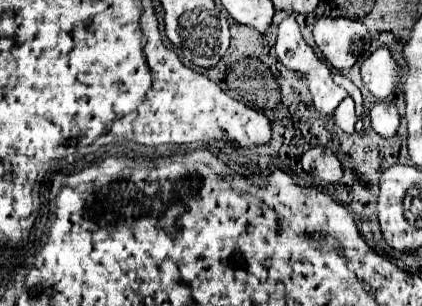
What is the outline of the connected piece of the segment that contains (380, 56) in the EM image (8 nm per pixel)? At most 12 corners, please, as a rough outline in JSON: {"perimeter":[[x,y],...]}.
{"perimeter":[[389,47],[361,63],[363,85],[381,101],[403,69]]}

